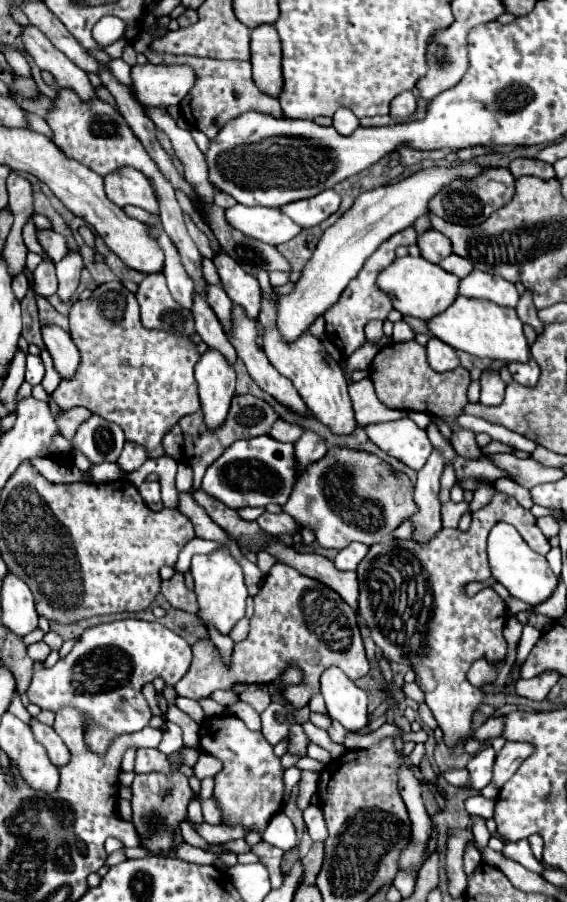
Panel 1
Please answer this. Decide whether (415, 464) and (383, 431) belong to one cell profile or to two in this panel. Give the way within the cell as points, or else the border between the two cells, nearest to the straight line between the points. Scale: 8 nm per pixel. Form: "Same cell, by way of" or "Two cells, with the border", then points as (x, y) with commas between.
Same cell, by way of (399, 450)

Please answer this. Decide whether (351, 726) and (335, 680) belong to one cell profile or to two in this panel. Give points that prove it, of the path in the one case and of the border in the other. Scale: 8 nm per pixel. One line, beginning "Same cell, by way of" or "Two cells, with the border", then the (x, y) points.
Same cell, by way of (350, 703)

